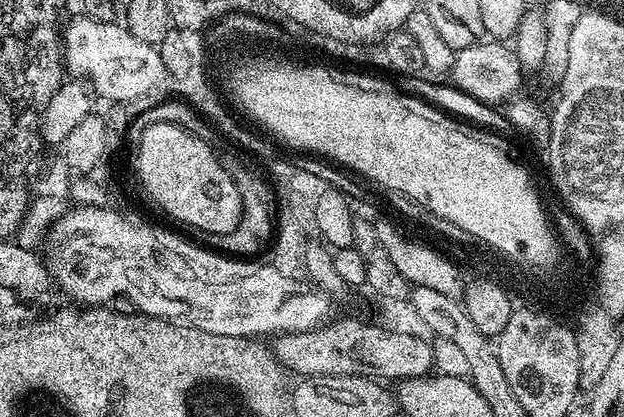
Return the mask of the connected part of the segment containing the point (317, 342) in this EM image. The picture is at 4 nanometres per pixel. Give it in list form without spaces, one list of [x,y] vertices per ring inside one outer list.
[[[341,318],[338,322],[326,321],[315,330],[283,334],[272,343],[271,349],[277,355],[286,371],[293,370],[297,376],[351,376],[358,374],[364,378],[378,380],[400,380],[402,378],[424,378],[434,369],[433,343],[427,337],[416,338],[413,334],[404,334],[401,330],[384,330],[381,326],[372,326],[369,322],[360,322],[357,318]]]

